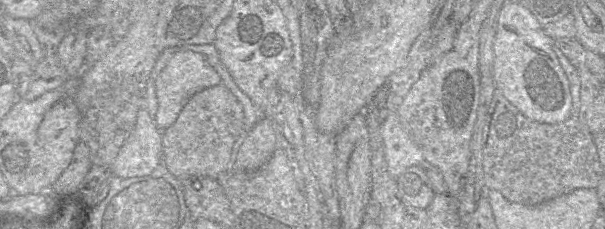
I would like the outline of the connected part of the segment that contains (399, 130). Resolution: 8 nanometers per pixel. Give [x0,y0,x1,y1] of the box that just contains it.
[381,113,424,180]

